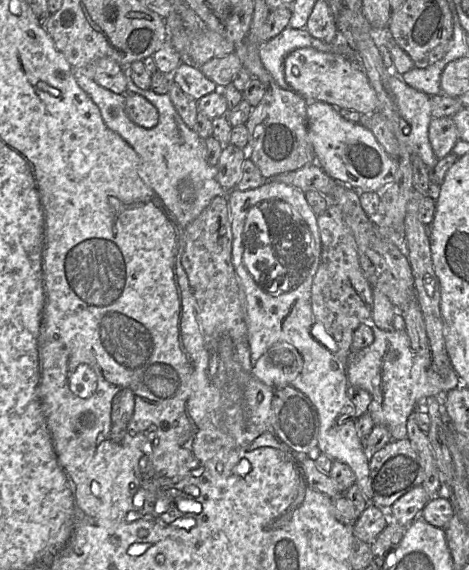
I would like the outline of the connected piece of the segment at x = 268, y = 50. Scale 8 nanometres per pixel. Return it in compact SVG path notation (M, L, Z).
M285 28L281 33L261 45L259 55L266 70L276 83L285 90L292 90L285 80L284 60L288 54L299 48L314 48L322 52L337 53L336 41L323 42L303 29Z

